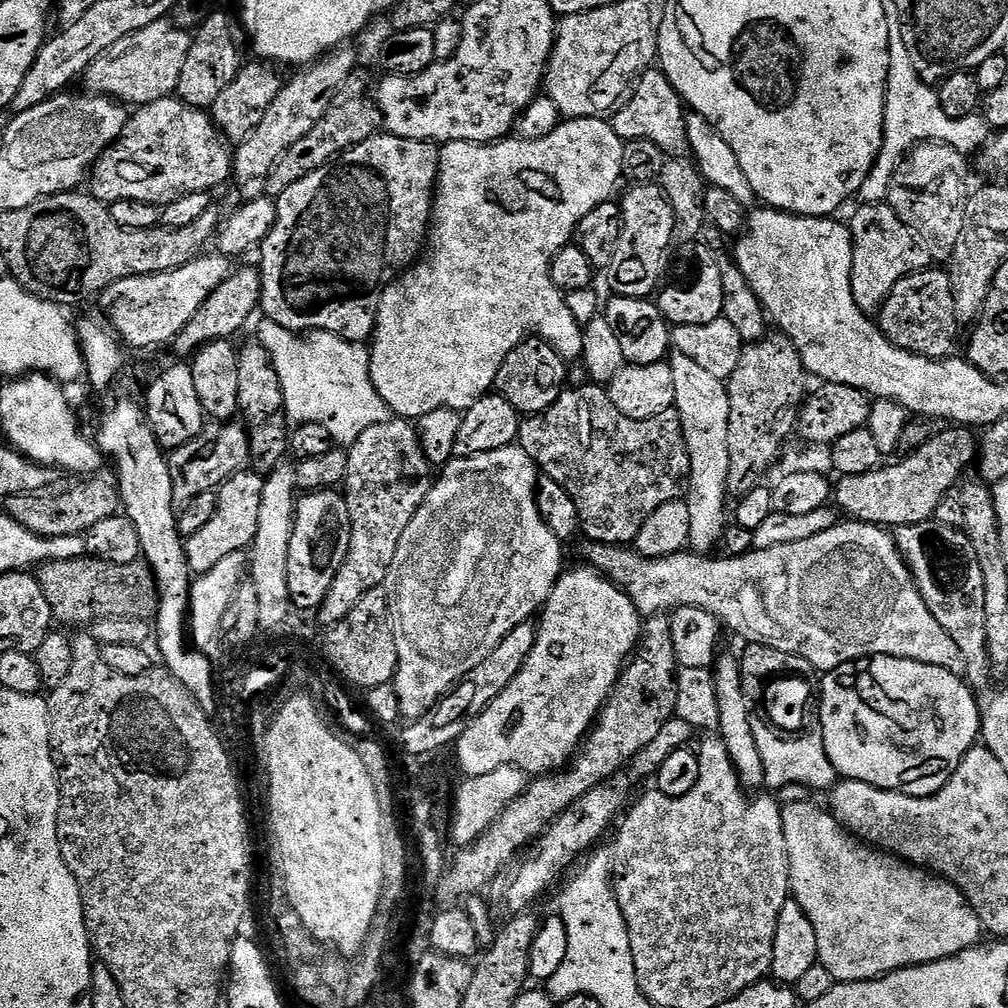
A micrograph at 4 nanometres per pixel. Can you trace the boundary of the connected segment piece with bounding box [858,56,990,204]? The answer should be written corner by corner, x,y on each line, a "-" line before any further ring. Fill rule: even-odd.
890,56
888,93
884,107
884,141
866,182
862,182
858,193
859,203
885,203
888,192
892,189
892,179
900,169
901,162
918,144
945,144
959,152
972,154
975,148
976,151
983,149
989,139
990,129
983,115
971,115
961,120
950,118
950,114
942,110
939,91
933,85
927,84
919,72
900,65
896,56

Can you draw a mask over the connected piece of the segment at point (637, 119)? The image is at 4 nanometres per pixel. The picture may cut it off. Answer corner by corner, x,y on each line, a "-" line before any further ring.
656,66
649,68
635,81
634,91
627,100
610,120
612,129
620,135
621,140
654,142
654,146
658,146
666,154
680,154
683,148
685,151
689,147
688,120
684,116
686,105
663,70

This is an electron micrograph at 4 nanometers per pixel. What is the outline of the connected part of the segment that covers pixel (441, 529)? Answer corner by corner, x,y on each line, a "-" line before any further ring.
518,446
503,448
502,450
490,450
486,454
477,456
462,456
453,458
443,465
441,474
433,483
428,492
428,496
422,502
418,514
406,526
402,538
398,542
396,551
396,562
394,565
394,580
396,576
396,596
394,592
394,624
398,629
400,644
400,665
396,668
396,679
394,687
398,694
400,703
400,714
405,721
411,722
422,718
435,704
440,703
443,696
448,695
465,676
474,670
474,666
479,666
494,654
498,642
514,630
514,626
529,623
543,609
544,603
548,601
548,596
554,590
557,580
562,575
564,564
564,552
562,542
557,536
544,525
542,514
536,505
536,482
538,479
538,469
536,463

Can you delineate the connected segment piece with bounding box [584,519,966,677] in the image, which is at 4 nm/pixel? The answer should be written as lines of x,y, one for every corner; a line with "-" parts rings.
849,519
848,524
838,522
830,530
823,534
814,534
814,538
806,538
803,542
786,542
786,546
770,546
769,548
753,548
751,552
741,556
728,556
724,560
711,560
708,554
701,554
691,550
675,552
669,556
644,556
637,552
635,547
621,546
619,544
598,544
595,542
585,543
584,556
589,565
595,568
601,576
611,580
621,592
625,592
634,602
636,611
641,617
671,614
678,608
701,608
704,612
711,612
721,625
728,624
732,632
737,632
742,639
748,640
749,645
761,644
774,650
782,650
786,654
794,654
806,658
810,666
817,673
832,672
843,664
852,664
855,660
867,660
870,656
893,656
894,658
910,658
914,662
926,662
926,666
942,666
942,670
950,670
955,676
963,677
966,673
966,662
962,658
962,650
938,626
938,618
930,614
926,602
922,602
922,594
916,583
912,581
912,571
902,558
902,554
896,545
895,535
889,529
879,524
863,524
860,520

